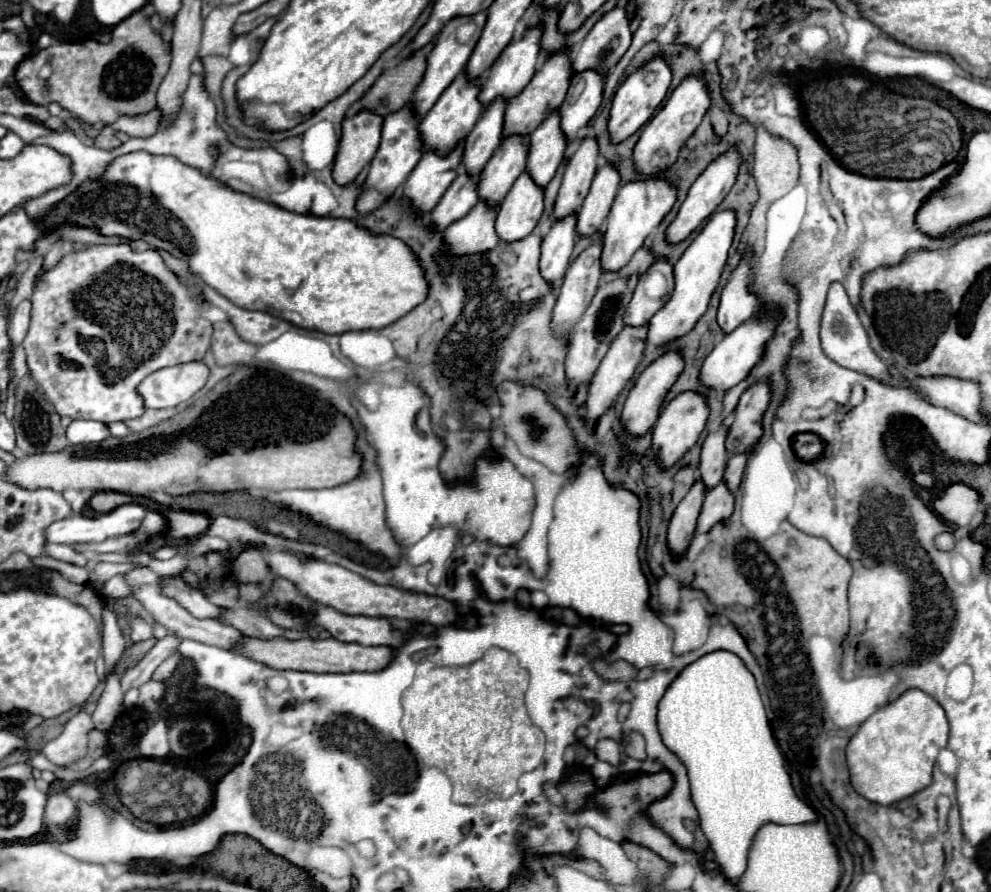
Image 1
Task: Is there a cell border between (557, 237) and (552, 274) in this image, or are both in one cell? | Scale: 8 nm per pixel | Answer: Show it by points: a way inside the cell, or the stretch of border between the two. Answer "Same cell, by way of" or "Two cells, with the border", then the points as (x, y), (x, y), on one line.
Same cell, by way of (567, 246)

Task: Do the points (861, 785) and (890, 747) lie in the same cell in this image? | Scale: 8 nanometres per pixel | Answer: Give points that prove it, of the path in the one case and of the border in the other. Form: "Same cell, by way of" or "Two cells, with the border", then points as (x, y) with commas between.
Same cell, by way of (889, 761)

